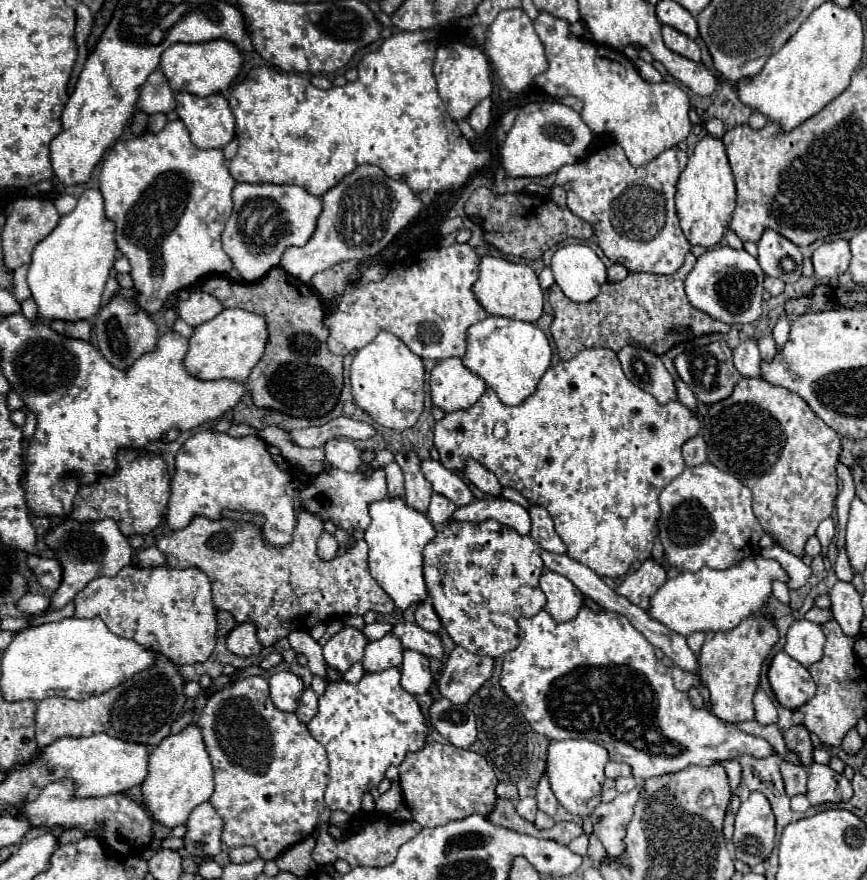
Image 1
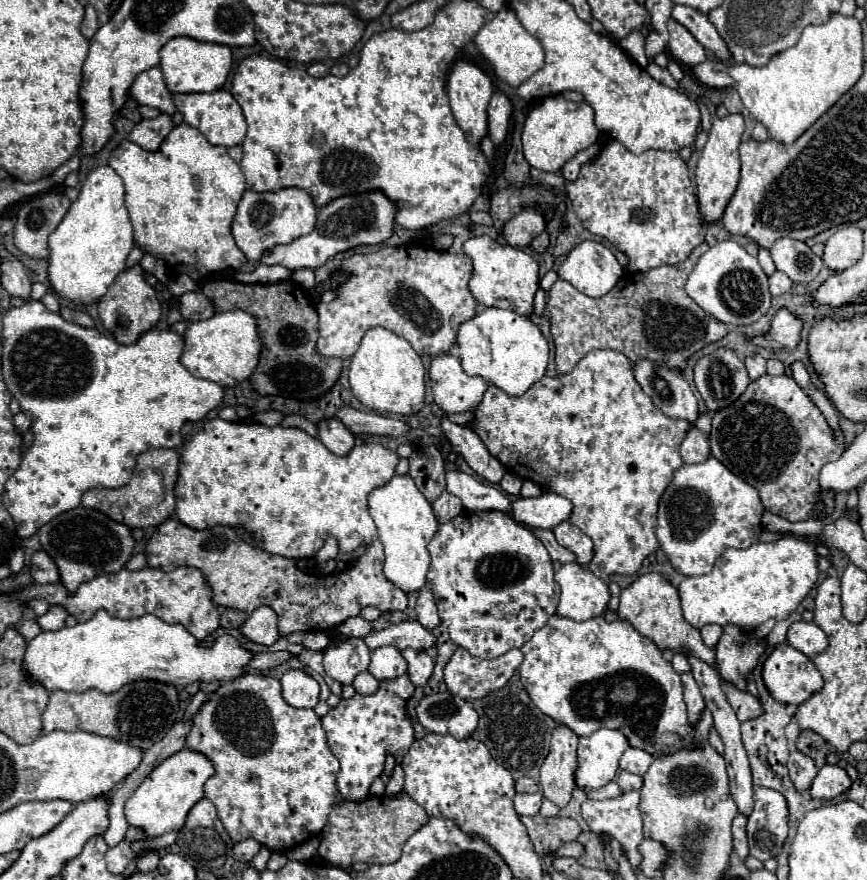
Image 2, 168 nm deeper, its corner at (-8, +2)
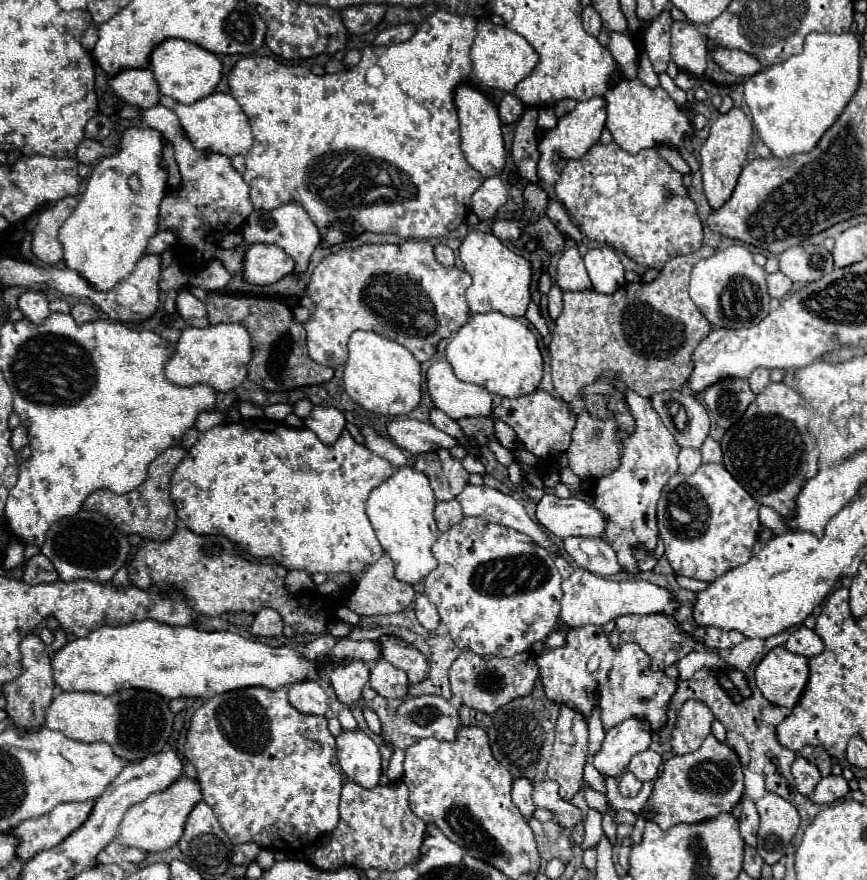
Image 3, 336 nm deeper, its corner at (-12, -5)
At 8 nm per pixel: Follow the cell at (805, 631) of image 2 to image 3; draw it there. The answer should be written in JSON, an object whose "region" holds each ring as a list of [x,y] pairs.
{"region":[[[801,626],[799,630],[795,630],[789,636],[789,640],[785,642],[785,648],[789,652],[793,652],[793,654],[801,654],[805,658],[811,658],[815,654],[821,654],[823,648],[825,648],[825,644],[823,644],[823,640],[813,630]]]}

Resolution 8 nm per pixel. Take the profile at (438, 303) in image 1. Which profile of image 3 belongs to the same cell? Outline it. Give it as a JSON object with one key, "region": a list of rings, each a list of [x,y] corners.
{"region":[[[405,240],[401,244],[363,244],[359,248],[341,248],[325,256],[313,270],[307,294],[315,302],[311,318],[305,322],[309,356],[323,366],[341,366],[347,360],[347,342],[355,330],[371,330],[379,336],[399,342],[411,350],[419,362],[435,354],[437,342],[449,338],[469,318],[465,290],[471,286],[471,276],[459,268],[445,268],[435,260],[433,246],[425,240]]]}

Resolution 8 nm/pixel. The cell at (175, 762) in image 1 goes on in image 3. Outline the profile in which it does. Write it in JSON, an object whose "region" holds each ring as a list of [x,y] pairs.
{"region":[[[183,776],[177,782],[173,782],[167,790],[155,792],[147,800],[131,806],[123,816],[115,838],[121,842],[123,848],[133,846],[133,848],[139,848],[141,852],[163,852],[163,850],[167,850],[179,842],[179,838],[183,834],[185,820],[187,820],[189,812],[193,810],[193,806],[201,798],[203,796],[201,796],[199,782]]]}

